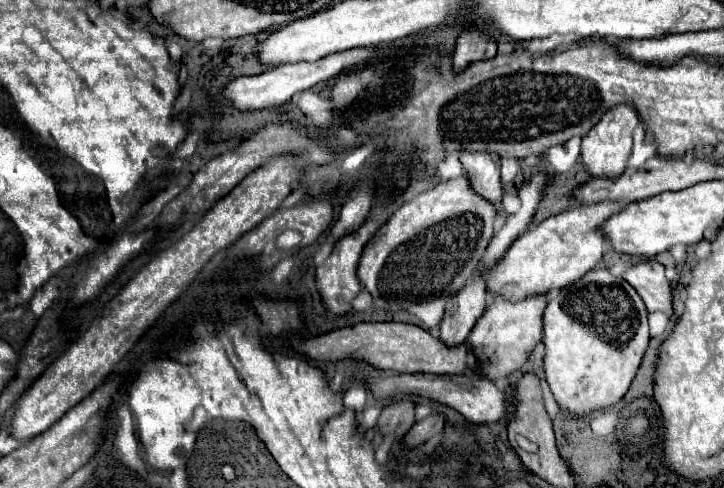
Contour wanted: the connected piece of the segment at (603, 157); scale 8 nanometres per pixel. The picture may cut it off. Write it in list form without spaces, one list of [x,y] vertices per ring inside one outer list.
[[[618,106],[606,112],[602,120],[582,138],[580,146],[580,158],[592,176],[604,176],[604,178],[614,178],[626,170],[630,150],[632,150],[632,134],[638,124],[638,114],[632,106]]]

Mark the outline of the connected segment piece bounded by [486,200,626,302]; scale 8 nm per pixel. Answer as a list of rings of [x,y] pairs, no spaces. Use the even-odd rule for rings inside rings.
[[[610,200],[592,206],[576,206],[574,210],[546,218],[538,226],[530,226],[510,246],[510,252],[506,250],[504,260],[498,260],[498,266],[486,272],[486,290],[494,296],[518,302],[526,296],[548,294],[550,290],[564,288],[566,284],[580,280],[588,270],[602,262],[606,238],[598,232],[600,224],[624,206],[624,202]]]

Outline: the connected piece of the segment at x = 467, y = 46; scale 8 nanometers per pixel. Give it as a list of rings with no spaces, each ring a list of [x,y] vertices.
[[[462,28],[460,36],[456,38],[456,52],[452,64],[456,72],[460,72],[474,60],[486,60],[494,56],[496,56],[496,40],[490,34],[478,32],[478,28]]]

